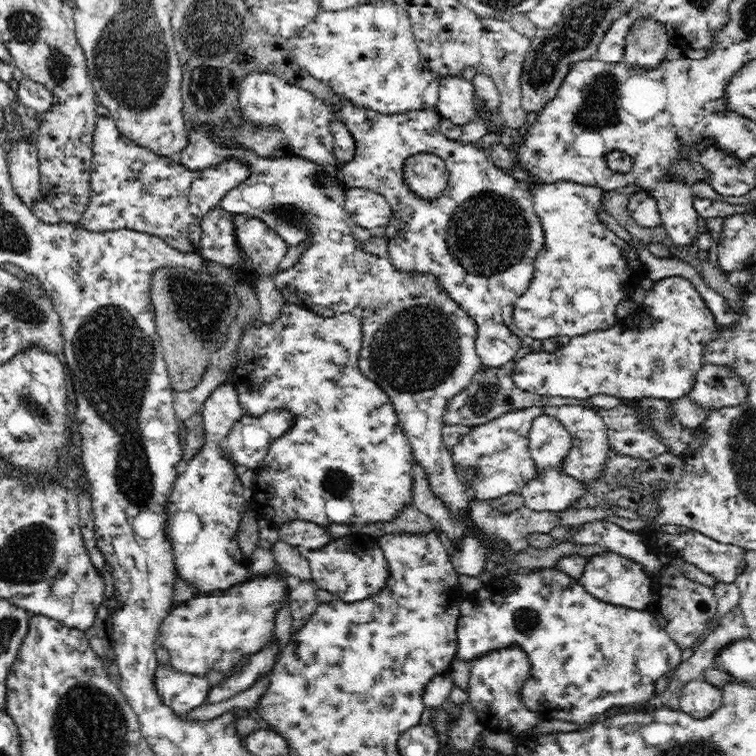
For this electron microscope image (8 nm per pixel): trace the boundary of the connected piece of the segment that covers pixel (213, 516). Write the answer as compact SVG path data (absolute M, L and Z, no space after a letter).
M229 382L218 387L202 406L204 426L206 427L207 443L192 460L186 462L178 478L175 480L172 494L167 500L166 536L171 542L177 575L182 582L194 587L196 594L214 596L216 592L226 592L236 586L249 583L257 576L248 567L249 558L244 555L236 537L240 522L240 506L252 494L251 488L237 482L238 476L231 462L224 457L219 442L233 430L234 425L244 416L238 402L234 386Z

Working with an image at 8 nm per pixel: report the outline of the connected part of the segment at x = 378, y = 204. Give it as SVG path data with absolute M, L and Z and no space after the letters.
M348 188L345 191L345 210L351 224L359 224L364 228L386 227L393 221L393 209L385 196L367 188Z

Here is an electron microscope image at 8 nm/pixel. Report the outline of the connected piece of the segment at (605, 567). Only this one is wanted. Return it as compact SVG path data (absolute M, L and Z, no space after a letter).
M605 551L592 555L588 559L585 571L578 582L588 594L602 602L644 611L651 601L652 581L652 578L648 577L648 573L634 561L628 560L616 552Z

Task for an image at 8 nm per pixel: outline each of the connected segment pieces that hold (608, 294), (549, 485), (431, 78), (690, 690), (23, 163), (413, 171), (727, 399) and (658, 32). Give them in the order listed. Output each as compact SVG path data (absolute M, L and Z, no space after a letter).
M570 180L540 183L531 190L534 211L545 232L545 243L537 254L535 276L530 288L513 304L513 319L516 326L533 339L573 337L612 328L619 321L616 306L630 297L645 276L636 248L610 230L598 216L602 212L610 214L606 209L605 192L601 185L579 184Z
M540 416L534 420L529 434L529 451L534 461L534 476L526 480L519 491L523 496L525 506L536 511L556 513L580 503L586 503L592 498L593 489L589 488L589 483L578 480L576 476L570 476L570 471L566 469L566 460L572 448L574 448L572 435L556 418Z
M395 2L370 3L345 11L321 10L308 24L288 37L287 43L297 63L342 95L346 102L388 117L426 110L438 102L442 78L426 68L410 22L408 11Z
M700 678L688 682L681 693L681 710L693 718L705 719L723 705L723 691Z
M22 142L7 154L7 160L15 194L29 210L33 211L34 204L42 204L45 201L37 148L28 142Z
M422 153L406 162L409 184L416 193L426 197L436 197L447 186L447 171L442 158L434 154Z
M706 364L697 372L694 390L689 394L692 404L711 411L742 404L744 398L744 385L732 371Z
M640 22L628 36L623 62L640 71L654 70L662 64L668 45L662 25Z

